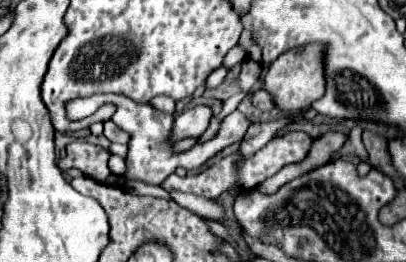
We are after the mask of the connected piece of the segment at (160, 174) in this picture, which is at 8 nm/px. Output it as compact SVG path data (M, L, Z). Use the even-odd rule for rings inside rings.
M94 94L90 98L76 98L72 102L68 102L68 118L70 120L80 120L90 116L97 110L97 105L114 104L116 112L112 116L112 122L118 124L122 130L130 132L130 142L128 142L128 156L126 156L126 164L128 164L128 174L124 176L126 180L142 180L148 184L160 184L162 180L166 180L178 166L186 168L186 170L196 170L200 168L208 158L212 158L216 152L220 152L226 144L234 144L234 142L242 142L248 126L252 124L248 120L248 116L244 116L242 112L232 112L228 118L224 118L220 132L216 138L212 138L210 142L204 144L194 144L188 152L182 154L172 154L172 148L166 146L166 138L172 130L172 114L160 112L156 108L152 108L150 104L138 104L134 100L120 94Z

